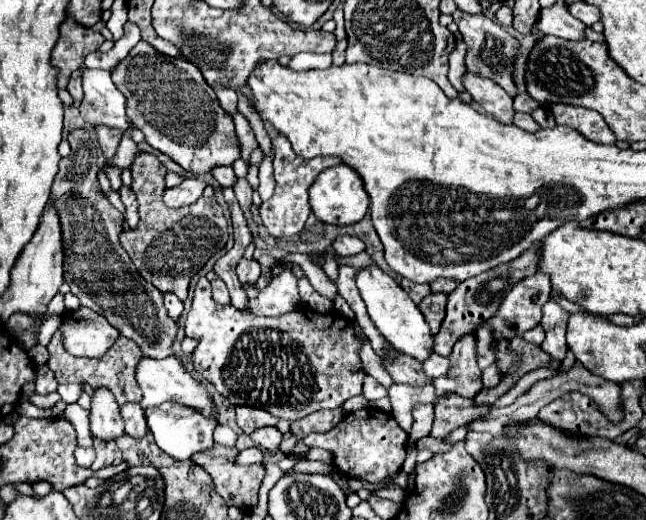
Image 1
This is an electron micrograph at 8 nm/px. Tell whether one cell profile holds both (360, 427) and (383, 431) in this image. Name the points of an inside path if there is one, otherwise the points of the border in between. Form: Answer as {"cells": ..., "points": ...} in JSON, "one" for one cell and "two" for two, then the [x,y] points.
{"cells":"one","points":[[370,436]]}

